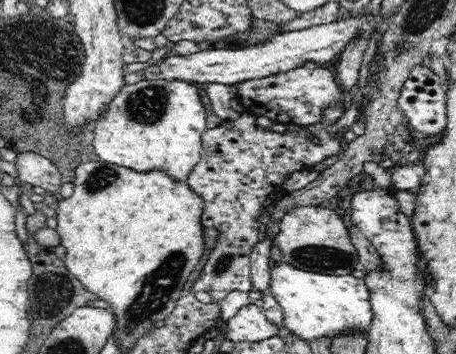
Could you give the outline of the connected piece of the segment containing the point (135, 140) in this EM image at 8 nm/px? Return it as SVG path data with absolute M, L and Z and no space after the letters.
M143 79L135 84L124 84L92 128L94 152L109 164L138 172L162 169L175 182L187 182L201 157L201 136L206 130L208 113L195 83Z

